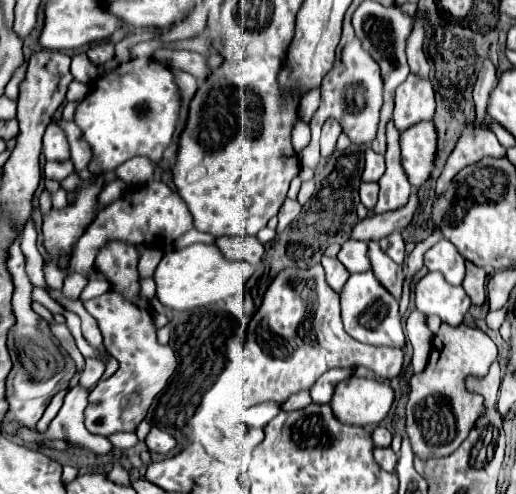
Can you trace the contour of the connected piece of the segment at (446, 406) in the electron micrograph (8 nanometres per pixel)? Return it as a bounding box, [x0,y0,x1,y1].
[406,324,496,460]

